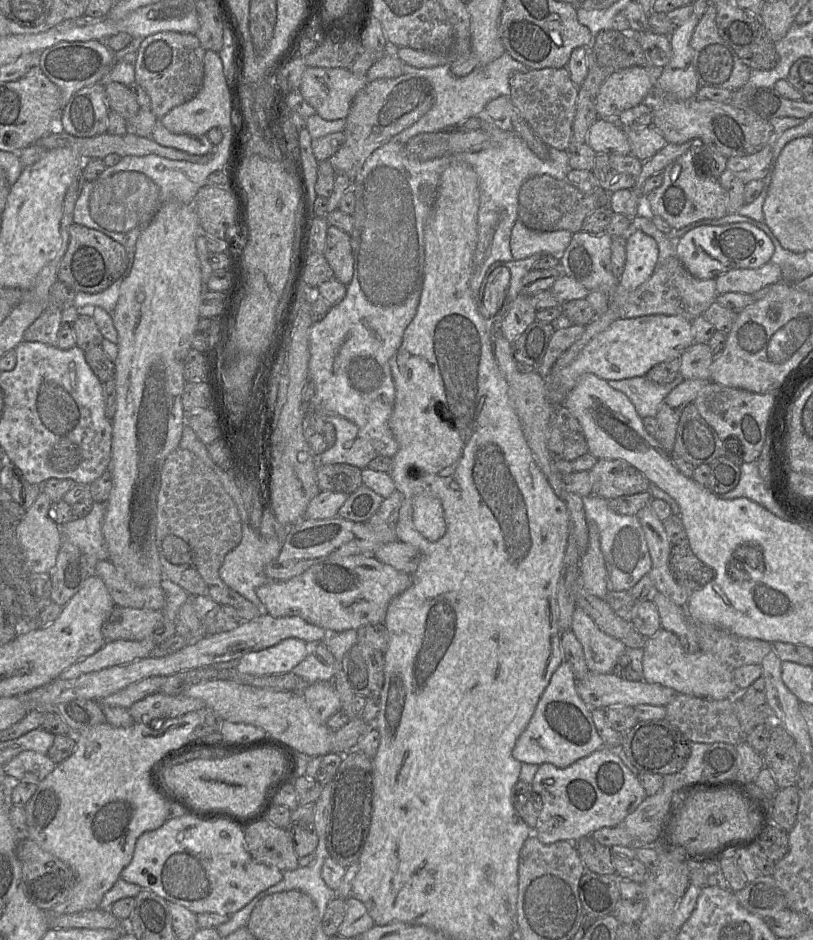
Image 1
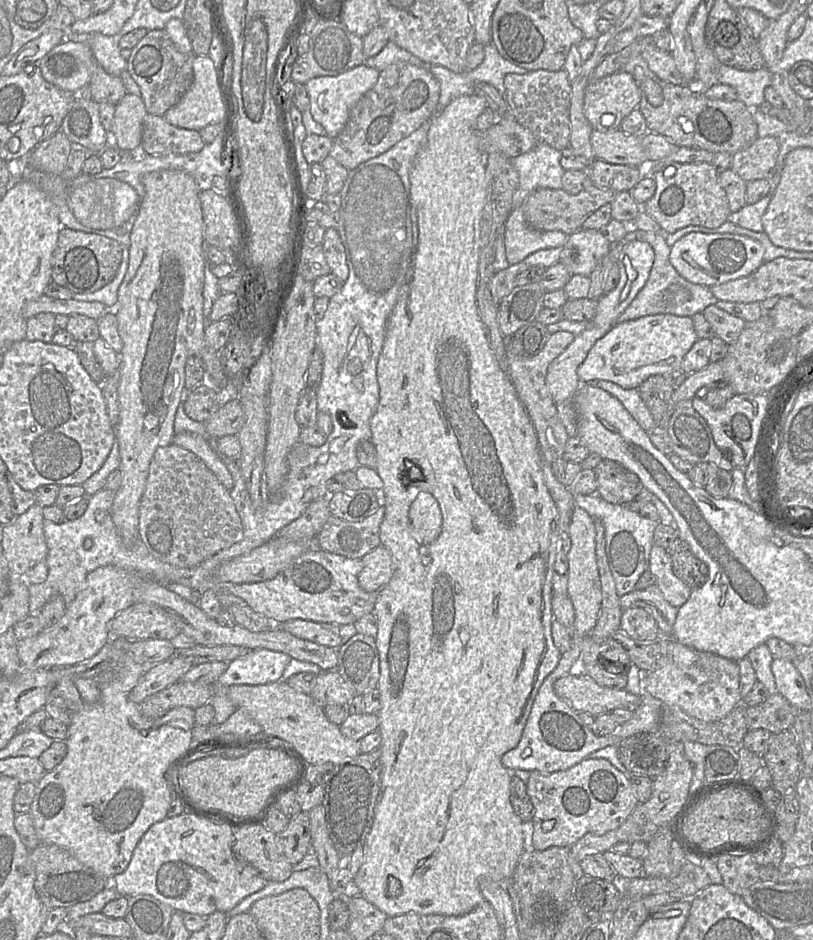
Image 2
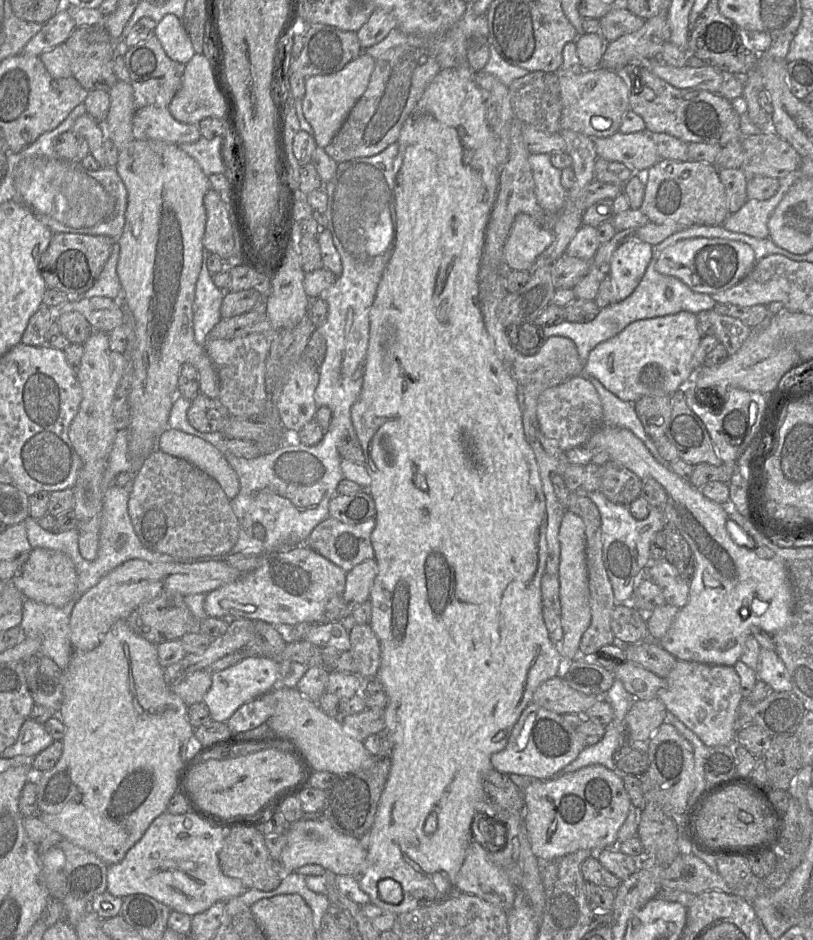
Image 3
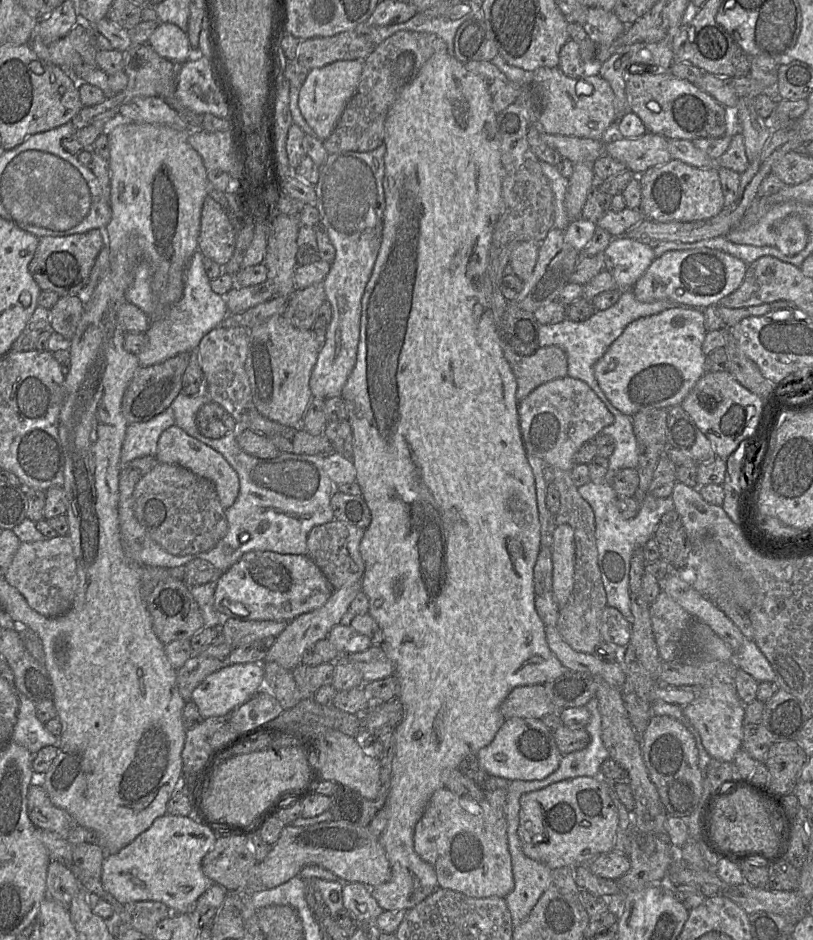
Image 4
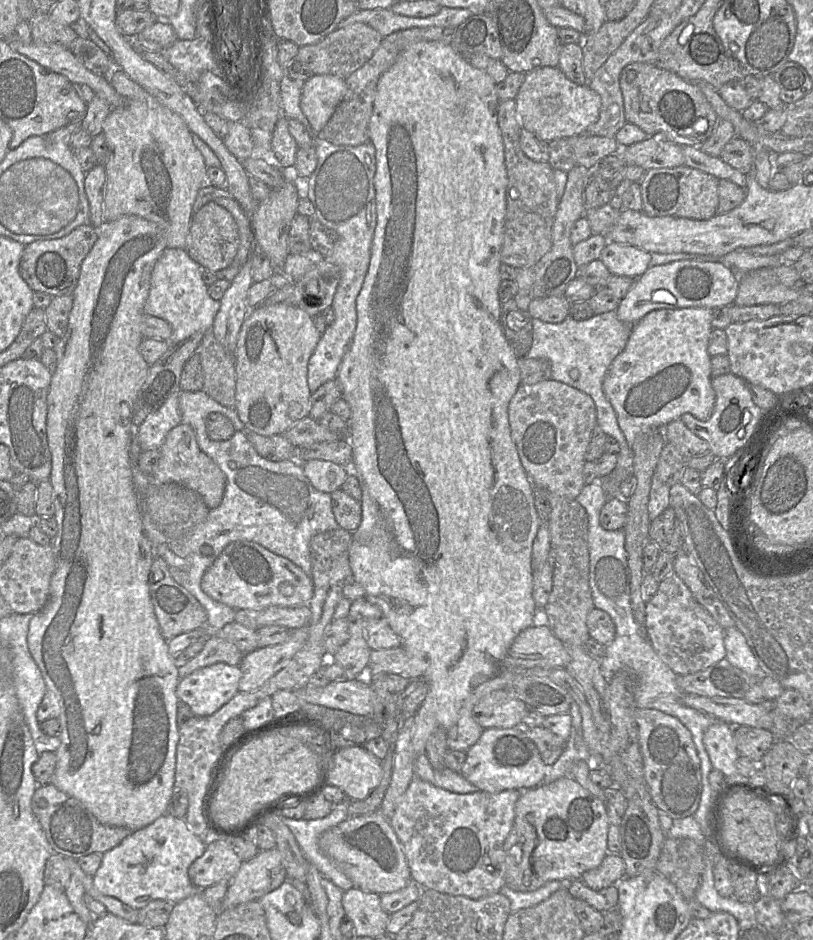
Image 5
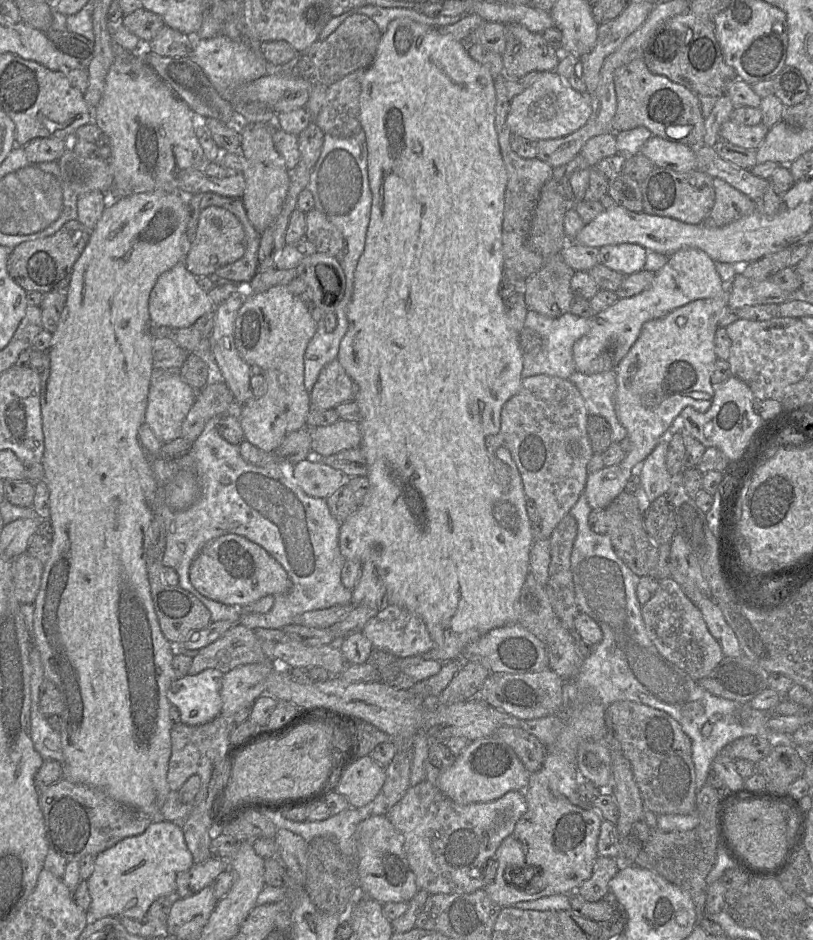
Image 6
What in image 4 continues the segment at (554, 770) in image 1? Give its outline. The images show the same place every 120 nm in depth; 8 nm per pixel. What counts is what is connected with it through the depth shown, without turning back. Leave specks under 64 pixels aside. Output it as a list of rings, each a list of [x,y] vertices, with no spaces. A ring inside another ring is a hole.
[[[585,776],[563,780],[521,796],[517,834],[524,854],[554,870],[588,865],[599,855],[614,851],[619,820],[609,791],[610,787],[606,783]]]

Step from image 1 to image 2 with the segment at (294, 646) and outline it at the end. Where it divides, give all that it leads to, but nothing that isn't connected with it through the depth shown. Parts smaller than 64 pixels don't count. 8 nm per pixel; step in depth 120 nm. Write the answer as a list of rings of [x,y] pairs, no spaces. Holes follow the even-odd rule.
[[[252,649],[229,662],[228,669],[218,678],[223,686],[263,685],[282,679],[291,657],[283,652]]]

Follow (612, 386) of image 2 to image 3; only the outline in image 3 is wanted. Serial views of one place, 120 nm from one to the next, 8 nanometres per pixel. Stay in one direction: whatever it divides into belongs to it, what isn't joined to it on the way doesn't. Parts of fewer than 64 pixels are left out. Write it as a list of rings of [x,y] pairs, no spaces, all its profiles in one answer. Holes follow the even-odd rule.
[[[582,370],[580,376],[589,380],[599,395],[603,406],[602,425],[630,430],[644,442],[646,447],[659,463],[670,467],[669,463],[666,463],[659,454],[655,442],[645,432],[635,411],[635,403],[621,400],[607,390],[599,380],[587,374],[584,370]]]

